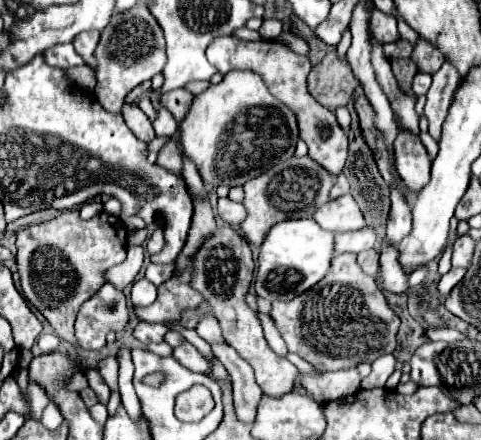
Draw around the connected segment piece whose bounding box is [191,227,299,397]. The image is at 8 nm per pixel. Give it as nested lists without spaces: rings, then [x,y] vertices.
[[[219,227],[213,237],[209,237],[193,259],[193,287],[205,297],[207,305],[215,311],[219,325],[223,329],[225,341],[253,367],[257,385],[263,395],[281,397],[293,391],[297,383],[297,367],[287,359],[275,355],[263,337],[257,313],[245,303],[245,293],[249,291],[253,279],[253,259],[247,241],[233,227]]]

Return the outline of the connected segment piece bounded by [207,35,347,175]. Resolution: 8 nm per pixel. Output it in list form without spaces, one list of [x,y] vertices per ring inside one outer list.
[[[233,35],[217,37],[207,47],[207,59],[217,67],[221,75],[233,71],[233,69],[247,69],[267,83],[269,91],[283,103],[289,105],[291,111],[297,115],[297,125],[301,139],[309,147],[309,157],[315,159],[319,165],[323,165],[327,171],[337,175],[343,169],[343,163],[347,159],[347,135],[339,127],[335,113],[323,107],[319,101],[313,99],[307,91],[307,75],[311,71],[311,63],[307,57],[293,53],[287,45],[279,45],[279,41],[241,41]]]

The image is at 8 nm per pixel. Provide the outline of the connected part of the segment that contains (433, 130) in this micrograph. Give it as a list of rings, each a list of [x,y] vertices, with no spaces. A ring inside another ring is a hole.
[[[449,61],[443,63],[443,67],[433,75],[433,83],[427,91],[425,117],[429,121],[429,135],[435,141],[441,139],[441,125],[449,113],[449,107],[453,103],[453,93],[459,81],[461,81],[461,75]]]

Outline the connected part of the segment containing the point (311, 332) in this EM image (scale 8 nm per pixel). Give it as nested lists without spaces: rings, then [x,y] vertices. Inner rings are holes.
[[[353,253],[335,255],[329,275],[317,287],[311,287],[293,301],[275,301],[271,317],[287,349],[321,371],[373,363],[377,357],[395,351],[399,317],[389,307],[385,295],[379,293],[375,279],[361,271]]]

